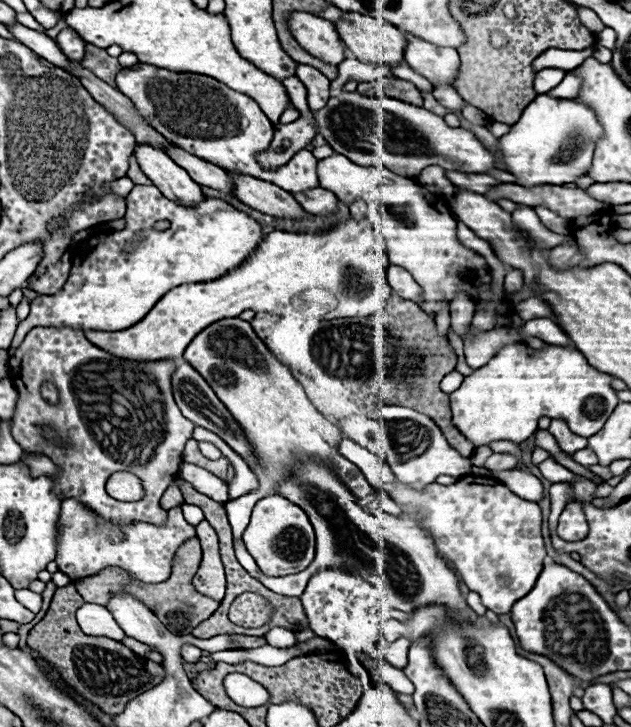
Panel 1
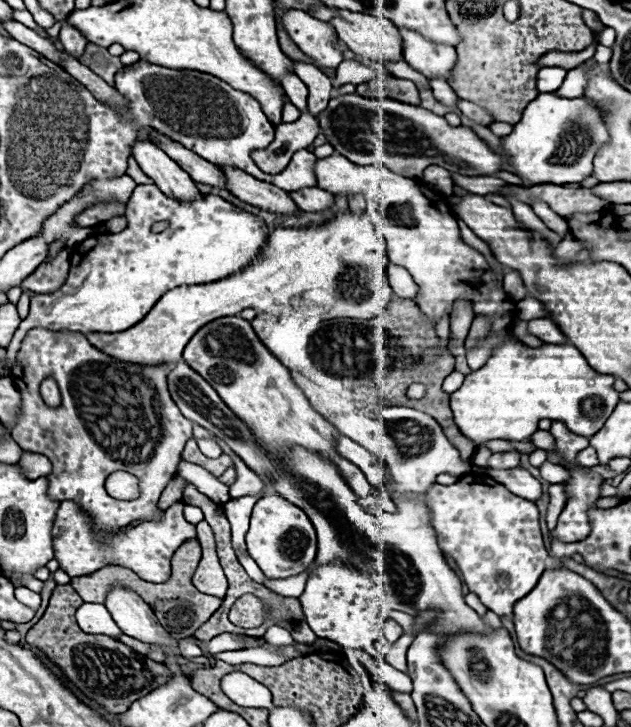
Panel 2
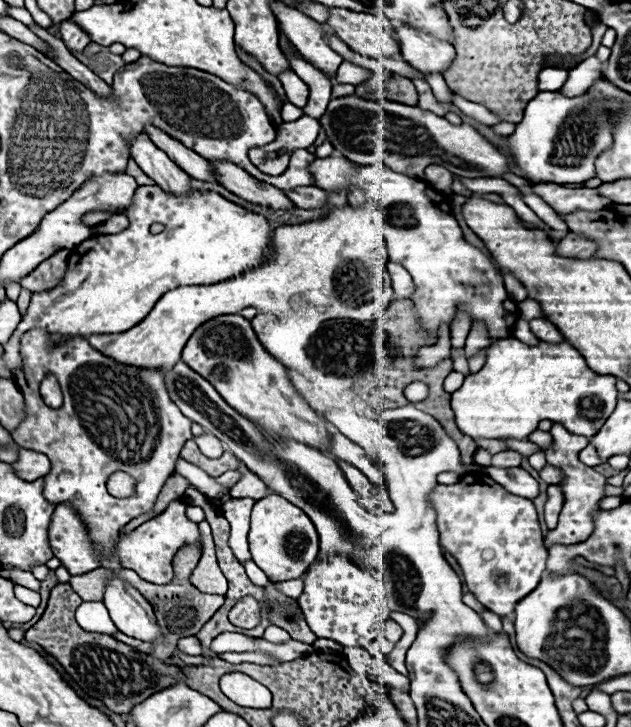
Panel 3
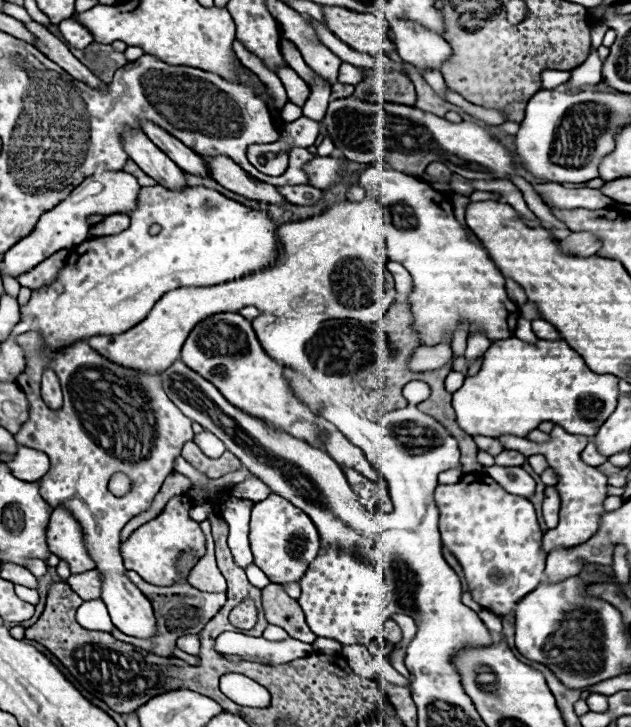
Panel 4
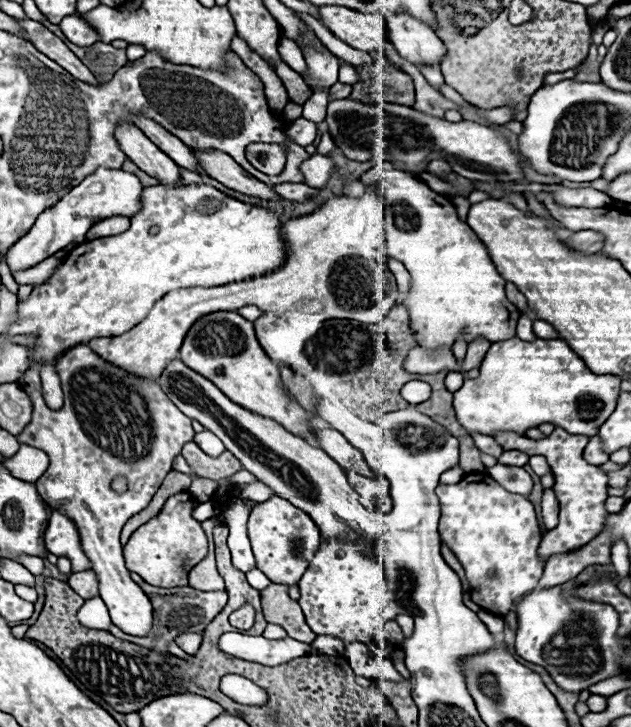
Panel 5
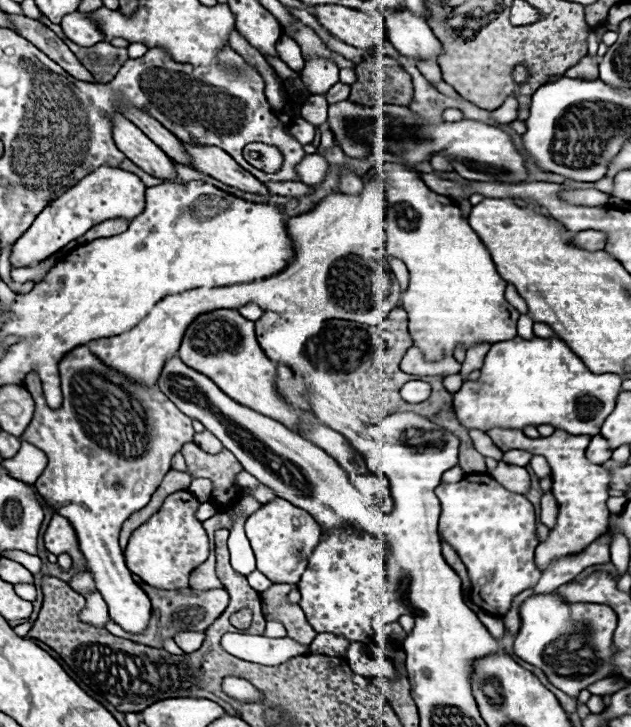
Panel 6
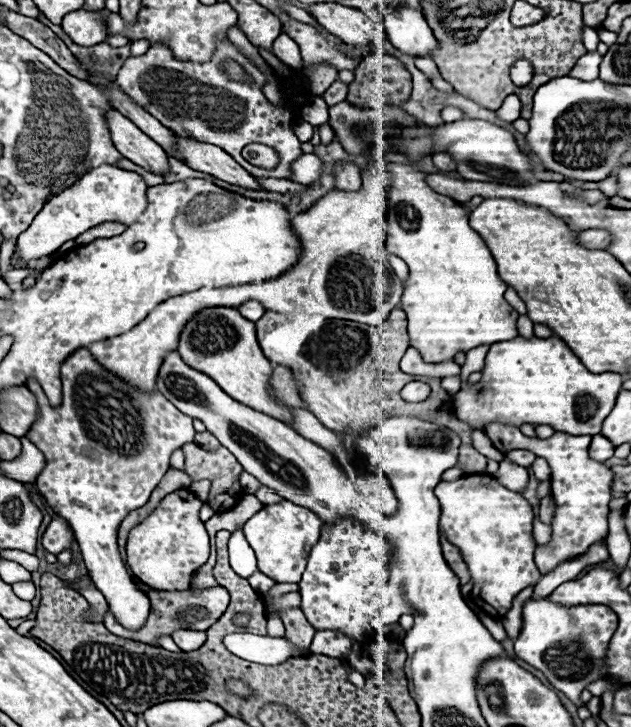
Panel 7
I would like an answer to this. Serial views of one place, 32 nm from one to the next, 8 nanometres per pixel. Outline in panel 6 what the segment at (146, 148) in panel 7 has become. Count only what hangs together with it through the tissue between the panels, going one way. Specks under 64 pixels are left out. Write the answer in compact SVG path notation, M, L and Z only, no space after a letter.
M116 114L112 118L112 136L118 150L148 174L158 176L164 182L176 176L174 166L170 158L164 154L164 150L156 146L144 132L140 132L122 114Z

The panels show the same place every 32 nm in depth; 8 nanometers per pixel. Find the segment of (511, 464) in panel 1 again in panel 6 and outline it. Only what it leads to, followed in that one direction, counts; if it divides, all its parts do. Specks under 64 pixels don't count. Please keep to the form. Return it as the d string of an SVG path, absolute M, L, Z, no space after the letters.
M506 452L504 462L508 464L518 464L518 466L528 466L530 460L532 460L532 454L530 452Z

